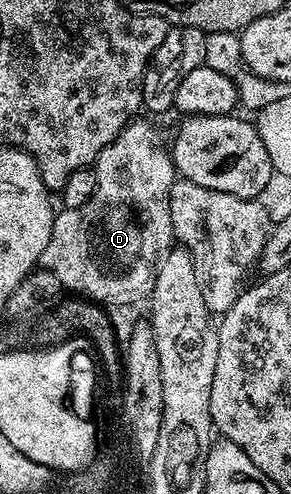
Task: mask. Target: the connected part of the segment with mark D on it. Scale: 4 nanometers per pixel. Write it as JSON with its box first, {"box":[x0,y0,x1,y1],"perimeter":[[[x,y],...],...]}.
{"box":[42,119,177,306],"perimeter":[[[136,119],[131,121],[117,135],[117,139],[113,139],[113,143],[109,143],[99,152],[99,158],[96,159],[93,166],[97,175],[97,191],[93,191],[93,199],[89,199],[89,203],[85,203],[85,207],[77,207],[76,209],[60,208],[54,214],[55,222],[53,223],[53,231],[49,235],[49,247],[45,247],[42,268],[48,269],[53,275],[57,275],[57,279],[61,279],[64,290],[73,292],[83,299],[90,299],[96,303],[102,303],[104,306],[111,305],[131,305],[134,301],[150,298],[155,280],[159,274],[159,264],[162,263],[164,257],[171,252],[173,248],[173,234],[171,231],[171,212],[169,211],[169,195],[171,194],[171,184],[177,180],[175,172],[175,164],[171,162],[171,154],[159,146],[159,141],[155,138],[155,129],[147,121]]]}

